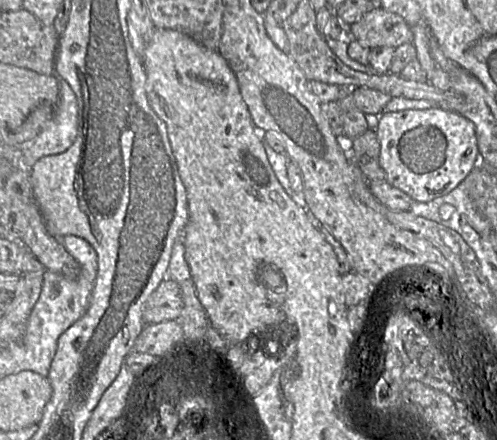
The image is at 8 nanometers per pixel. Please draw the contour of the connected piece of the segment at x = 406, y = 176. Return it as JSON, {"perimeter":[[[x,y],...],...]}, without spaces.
{"perimeter":[[[439,107],[384,112],[380,114],[375,131],[380,142],[379,165],[385,171],[385,180],[416,202],[429,202],[450,193],[480,162],[475,126],[458,112]]]}

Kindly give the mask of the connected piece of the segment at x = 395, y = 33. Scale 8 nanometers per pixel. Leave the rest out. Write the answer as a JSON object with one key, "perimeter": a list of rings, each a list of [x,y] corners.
{"perimeter":[[[376,5],[348,30],[364,47],[398,47],[412,43],[413,33],[402,16]]]}

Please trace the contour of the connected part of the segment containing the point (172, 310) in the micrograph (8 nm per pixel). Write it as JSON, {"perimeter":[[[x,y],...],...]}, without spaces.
{"perimeter":[[[165,278],[144,305],[144,325],[178,320],[183,309],[181,288],[176,281]]]}

